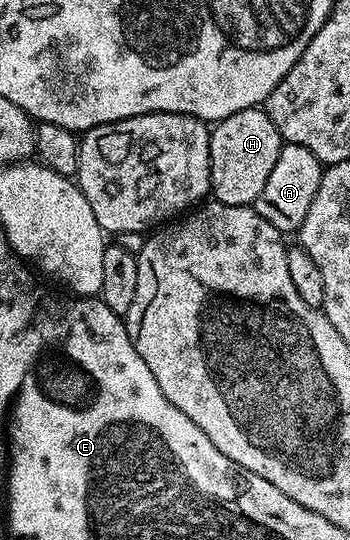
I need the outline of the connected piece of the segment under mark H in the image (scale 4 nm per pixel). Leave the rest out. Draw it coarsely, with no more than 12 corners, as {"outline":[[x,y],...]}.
{"outline":[[261,106],[210,132],[210,195],[254,204],[282,134]]}

